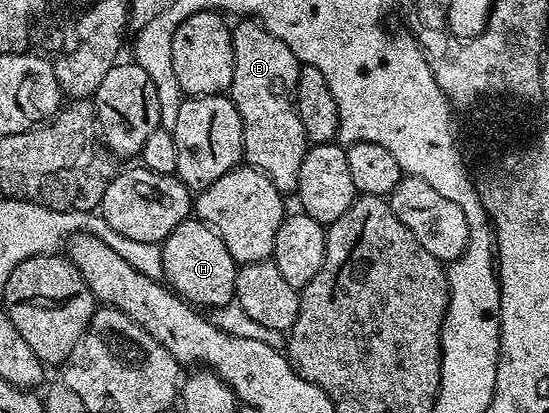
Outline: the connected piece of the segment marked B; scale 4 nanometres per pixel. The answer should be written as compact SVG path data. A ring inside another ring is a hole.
M241 19L238 22L231 29L235 71L227 95L235 103L243 123L243 157L254 169L263 171L279 192L289 195L299 183L299 167L303 167L307 148L303 123L295 104L302 64L291 47L287 47L283 39L275 39L260 21Z

